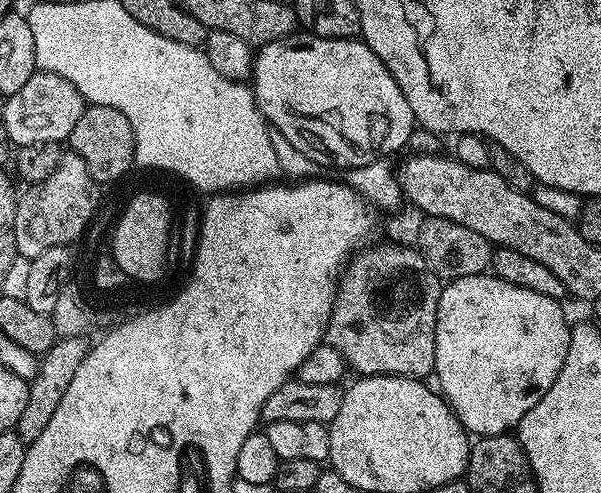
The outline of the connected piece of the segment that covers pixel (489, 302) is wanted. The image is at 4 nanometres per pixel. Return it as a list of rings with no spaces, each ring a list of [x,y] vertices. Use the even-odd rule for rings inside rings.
[[[493,272],[477,273],[461,277],[455,281],[443,284],[440,303],[436,311],[436,363],[433,376],[438,377],[437,388],[450,404],[450,408],[458,417],[458,422],[465,427],[466,432],[478,437],[491,437],[501,433],[509,434],[544,399],[548,387],[556,383],[556,375],[560,375],[560,367],[564,367],[564,359],[568,356],[568,343],[570,342],[571,322],[566,322],[566,313],[561,309],[559,302],[548,295],[540,295],[540,291],[532,291],[528,287],[516,287],[516,283],[508,283],[504,279],[495,277]]]

